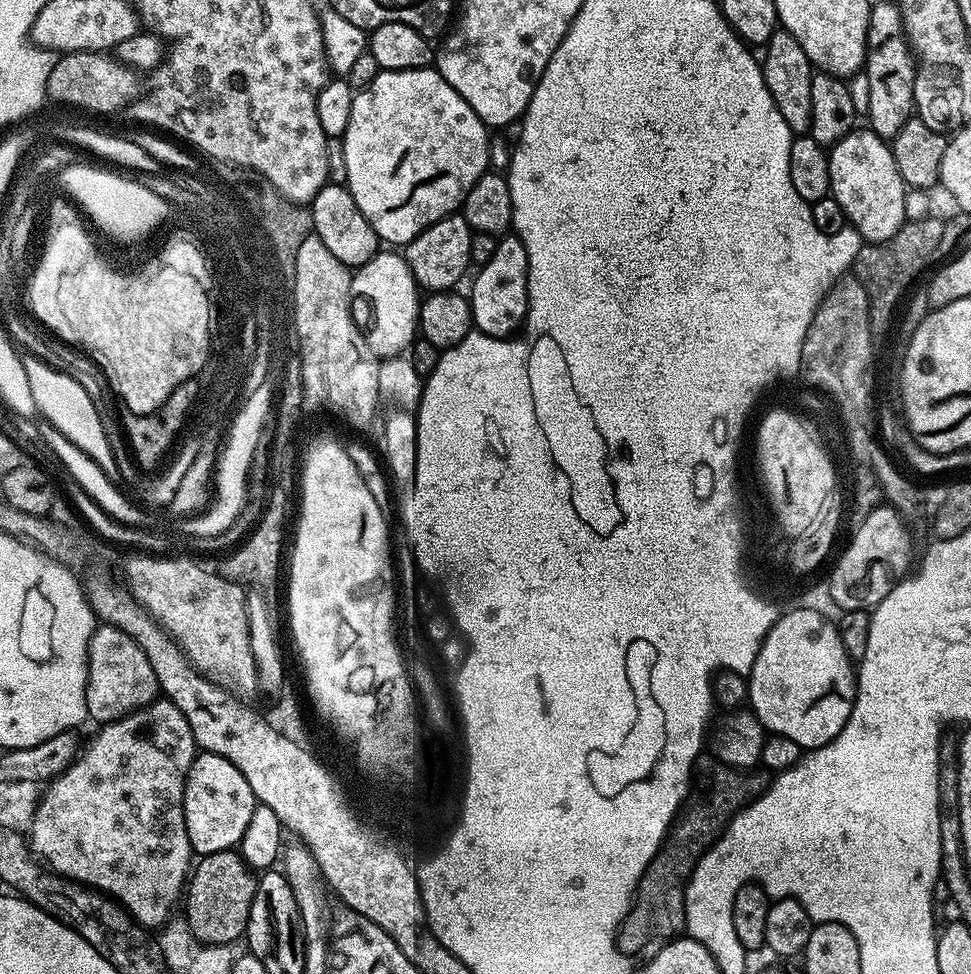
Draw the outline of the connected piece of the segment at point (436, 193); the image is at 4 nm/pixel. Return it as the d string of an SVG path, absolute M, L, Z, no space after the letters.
M435 67L411 68L397 72L381 70L377 72L376 77L366 88L359 89L352 97L350 122L342 137L346 154L346 174L348 175L346 186L358 206L358 210L362 210L362 214L366 214L370 226L374 226L381 241L388 246L403 246L418 234L422 234L422 230L434 226L434 222L453 215L463 205L466 194L474 186L474 182L478 182L478 178L489 171L488 135L490 135L488 125L482 123L478 114L474 114L474 110L470 110L470 102L466 102L466 98L462 98L462 94L458 94L458 90L454 90L454 86L450 86L450 82L446 82L446 78L442 78L442 74L437 72Z

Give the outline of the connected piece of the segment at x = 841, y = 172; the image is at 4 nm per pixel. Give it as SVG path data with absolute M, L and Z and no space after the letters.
M853 130L846 138L831 145L831 195L842 206L844 219L856 229L864 242L877 244L894 235L906 222L904 199L906 185L894 162L889 141L870 130Z

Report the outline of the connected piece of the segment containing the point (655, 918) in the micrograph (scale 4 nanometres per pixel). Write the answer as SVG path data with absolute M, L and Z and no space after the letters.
M704 754L697 759L688 799L681 804L676 819L669 824L660 849L648 864L643 881L636 890L634 906L628 909L616 932L616 948L620 952L636 958L655 936L676 938L685 931L686 890L697 862L719 840L720 833L728 827L733 816L758 799L773 779L773 773L763 766L735 768L723 764L712 754Z

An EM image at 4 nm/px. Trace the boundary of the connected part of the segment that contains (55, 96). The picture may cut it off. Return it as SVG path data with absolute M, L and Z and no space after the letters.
M66 52L50 70L47 99L57 100L60 104L73 104L88 112L116 112L119 108L127 109L137 99L136 80L137 73L111 55L103 52Z

